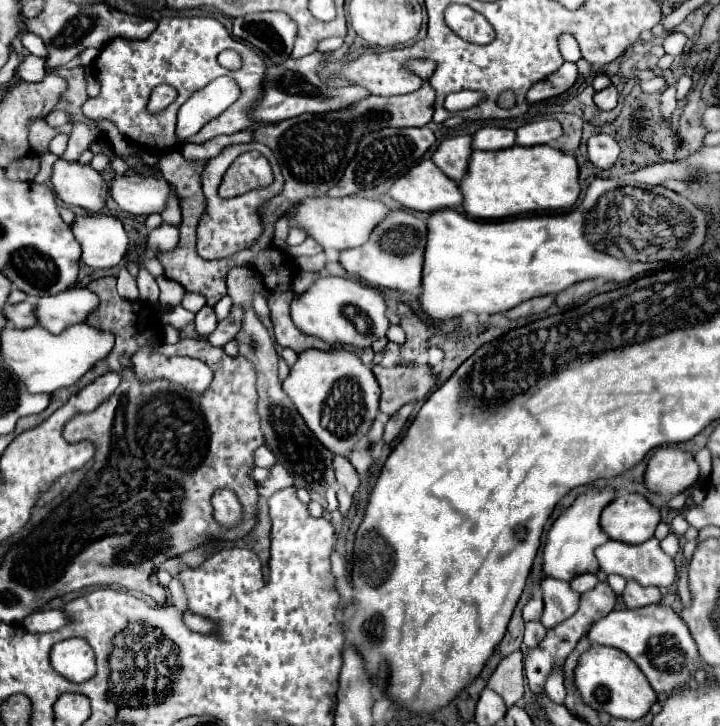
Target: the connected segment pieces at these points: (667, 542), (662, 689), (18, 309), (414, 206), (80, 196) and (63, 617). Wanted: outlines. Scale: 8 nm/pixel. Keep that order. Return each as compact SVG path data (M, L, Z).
M671 533L660 542L660 546L671 557L674 557L680 549L678 537Z
M651 604L635 610L613 610L591 626L587 638L591 644L613 646L623 650L647 676L651 688L659 696L665 696L675 688L687 686L697 672L697 644L693 642L687 624L669 606L663 604Z
M19 302L19 304L5 304L3 306L3 314L7 318L7 322L15 328L29 328L35 326L35 316L33 316L33 304L31 302Z
M421 160L405 176L397 178L387 194L401 206L419 212L455 208L463 202L457 182L447 178L431 160Z
M59 158L53 164L51 184L55 188L55 194L65 204L85 208L93 214L97 214L105 206L107 182L89 164L81 164L79 160L67 162Z
M37 610L23 620L23 626L27 632L43 634L43 632L55 632L63 628L67 622L69 618L63 610Z

